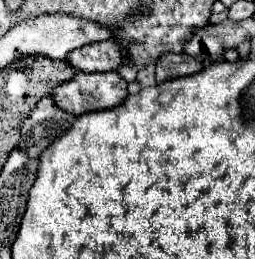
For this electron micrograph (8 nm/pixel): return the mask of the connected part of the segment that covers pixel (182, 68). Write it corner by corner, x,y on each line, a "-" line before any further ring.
164,54
156,64
156,82
162,84
166,80
184,78
196,74
204,68
204,64
188,54

